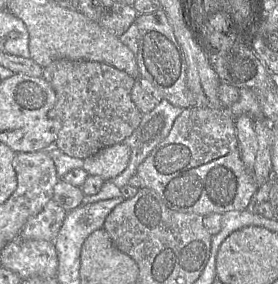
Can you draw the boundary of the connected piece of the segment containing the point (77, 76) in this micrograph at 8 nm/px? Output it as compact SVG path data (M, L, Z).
M58 59L43 68L42 77L56 95L55 106L48 116L59 119L62 124L54 145L70 157L84 160L105 147L122 143L141 122L143 114L131 99L131 91L136 79L122 70L100 62Z

